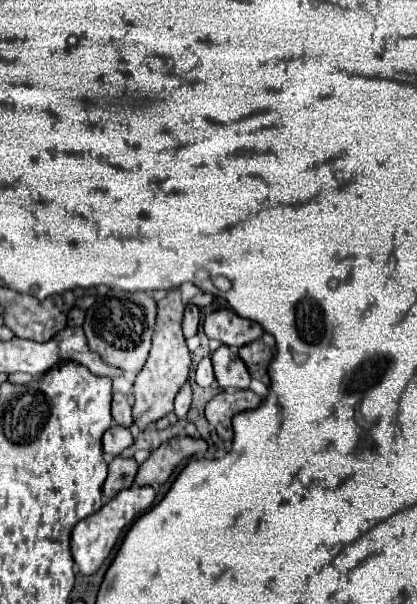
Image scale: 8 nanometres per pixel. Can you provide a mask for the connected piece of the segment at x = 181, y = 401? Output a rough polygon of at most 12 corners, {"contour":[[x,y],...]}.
{"contour":[[189,382],[175,398],[177,416],[185,418],[191,404]]}

